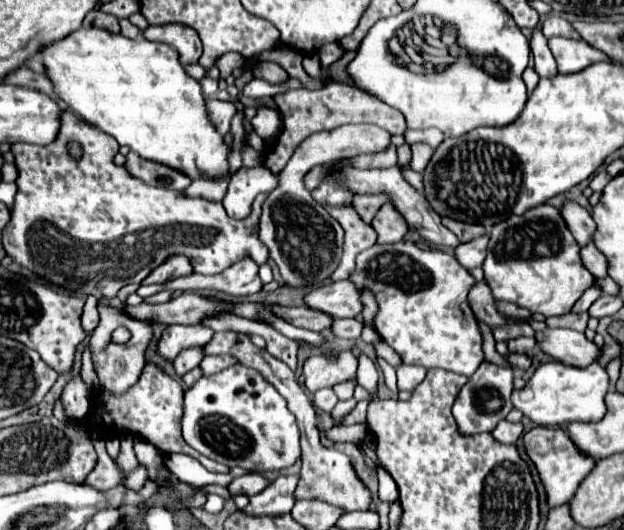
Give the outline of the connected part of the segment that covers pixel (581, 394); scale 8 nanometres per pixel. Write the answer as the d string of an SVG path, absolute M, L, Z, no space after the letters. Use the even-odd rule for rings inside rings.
M546 362L536 368L522 390L512 392L512 404L526 418L540 426L566 426L570 422L598 422L606 414L604 396L608 392L608 374L594 362L588 368L574 368L562 362Z

